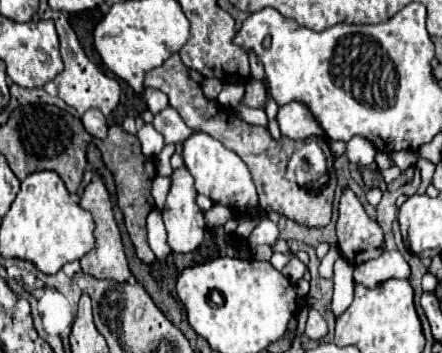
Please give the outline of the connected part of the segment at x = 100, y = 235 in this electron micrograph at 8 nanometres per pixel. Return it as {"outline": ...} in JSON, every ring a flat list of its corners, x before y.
{"outline":[[95,176,87,186,85,186,85,192,79,200,79,206,89,210,93,214,93,220,95,220,95,238,97,238,97,244,91,252,87,252,83,258,81,258,81,268,83,272,91,274,93,278,107,278,107,280,117,280,117,282,125,282,131,272,129,272,129,266,127,266,127,258,125,258,125,252,123,252,123,244,121,244,121,234,119,234,119,226,115,220,113,212,113,204,111,204,111,198,107,194,107,188,103,184,103,180,99,176]]}

